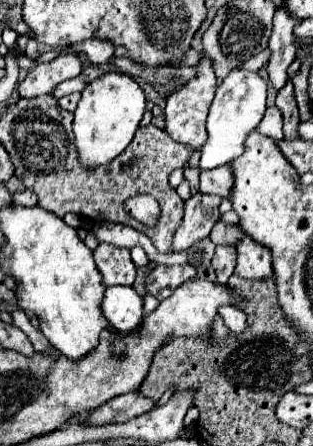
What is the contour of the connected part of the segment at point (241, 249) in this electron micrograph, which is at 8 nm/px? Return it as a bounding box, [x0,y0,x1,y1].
[236,234,272,278]

